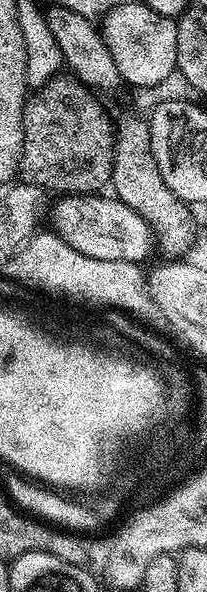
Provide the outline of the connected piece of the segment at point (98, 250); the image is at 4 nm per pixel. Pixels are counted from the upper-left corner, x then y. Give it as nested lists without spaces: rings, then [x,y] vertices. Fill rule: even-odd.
[[[105,193],[91,195],[66,194],[52,204],[51,219],[53,215],[53,227],[57,230],[56,238],[64,243],[70,252],[78,255],[86,255],[99,261],[127,261],[128,263],[144,264],[144,259],[149,259],[155,249],[155,234],[149,227],[149,223],[135,209],[131,209],[126,203],[116,197],[110,197]]]

